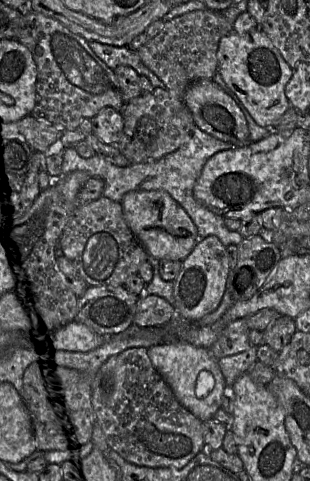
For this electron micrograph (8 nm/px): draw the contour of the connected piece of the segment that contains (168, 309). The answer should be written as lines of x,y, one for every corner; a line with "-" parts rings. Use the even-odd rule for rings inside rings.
142,295
133,322
139,327
163,327
170,323
176,314
174,305
163,297

